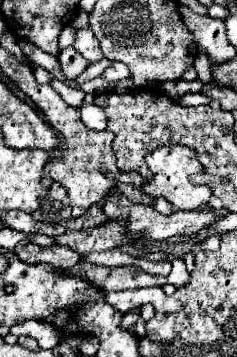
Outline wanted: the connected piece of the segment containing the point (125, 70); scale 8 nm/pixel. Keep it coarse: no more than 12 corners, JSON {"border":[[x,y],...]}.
{"border":[[111,63],[101,75],[107,81],[129,77],[129,67]]}

